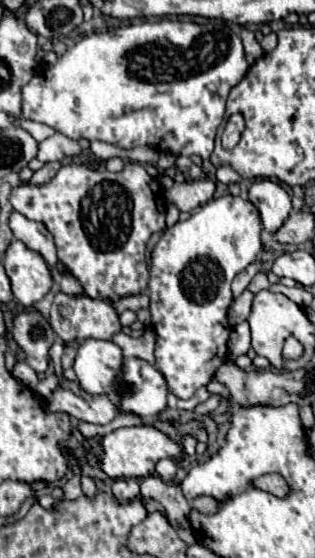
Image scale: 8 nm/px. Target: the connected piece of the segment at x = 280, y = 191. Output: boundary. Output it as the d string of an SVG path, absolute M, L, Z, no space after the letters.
M259 179L249 187L249 201L259 209L265 231L275 233L291 213L289 193L271 179Z

